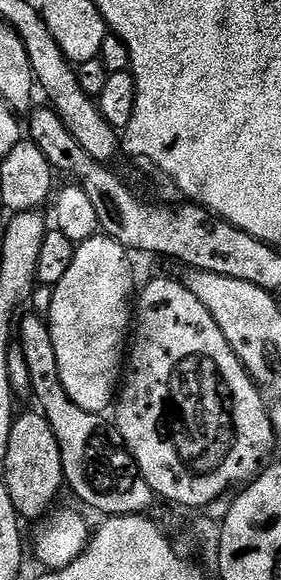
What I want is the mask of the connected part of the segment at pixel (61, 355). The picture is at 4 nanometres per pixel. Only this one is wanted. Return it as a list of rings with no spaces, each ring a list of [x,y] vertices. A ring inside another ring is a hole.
[[[102,232],[94,234],[89,240],[76,245],[75,259],[69,266],[69,272],[65,272],[65,276],[61,276],[59,283],[50,291],[51,339],[57,352],[59,375],[65,384],[65,392],[69,392],[73,404],[94,414],[103,414],[110,406],[112,409],[125,370],[125,355],[129,350],[129,335],[133,330],[133,299],[137,294],[130,257],[132,255],[127,247],[115,238]]]

